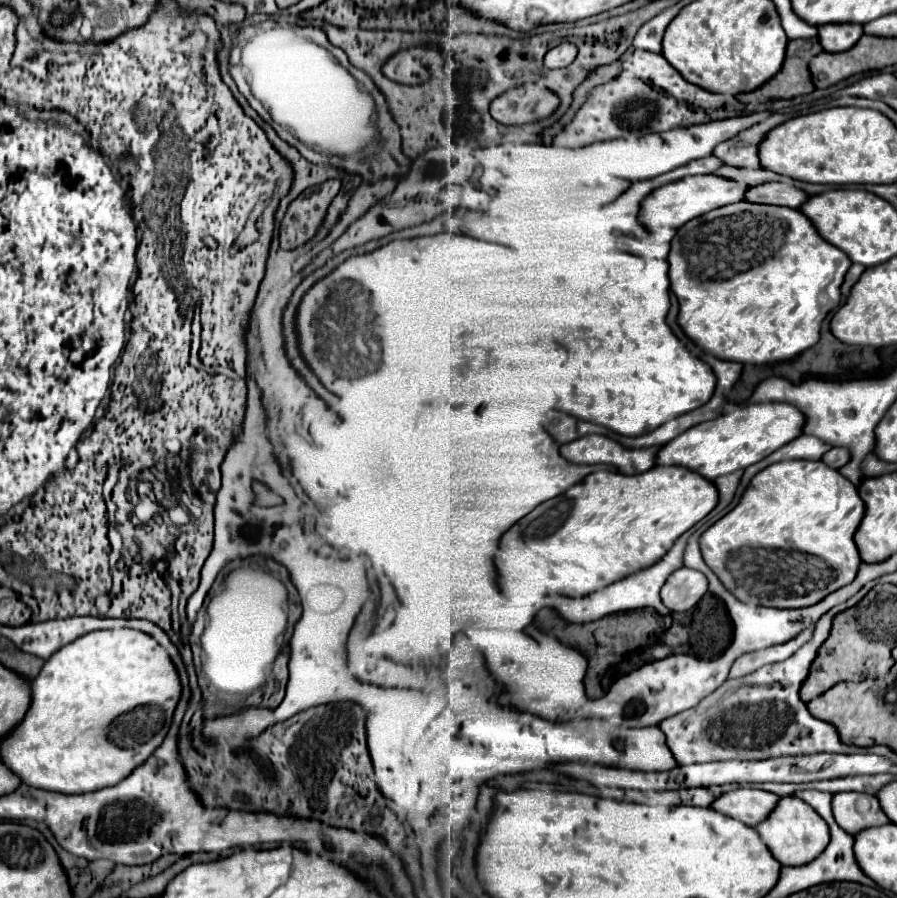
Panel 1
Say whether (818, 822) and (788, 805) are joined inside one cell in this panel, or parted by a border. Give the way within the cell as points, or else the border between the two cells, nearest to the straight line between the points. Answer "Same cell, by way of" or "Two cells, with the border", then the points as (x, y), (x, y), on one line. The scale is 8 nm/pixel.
Same cell, by way of (800, 808)

